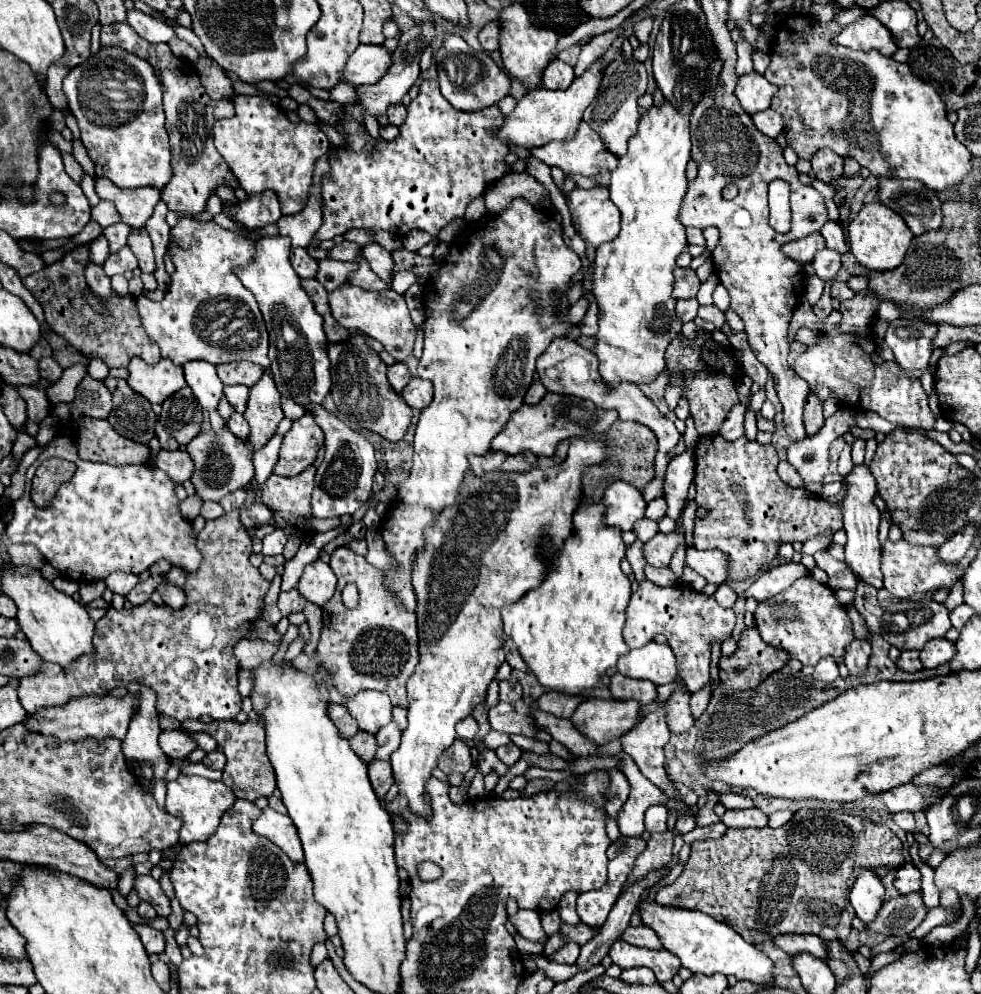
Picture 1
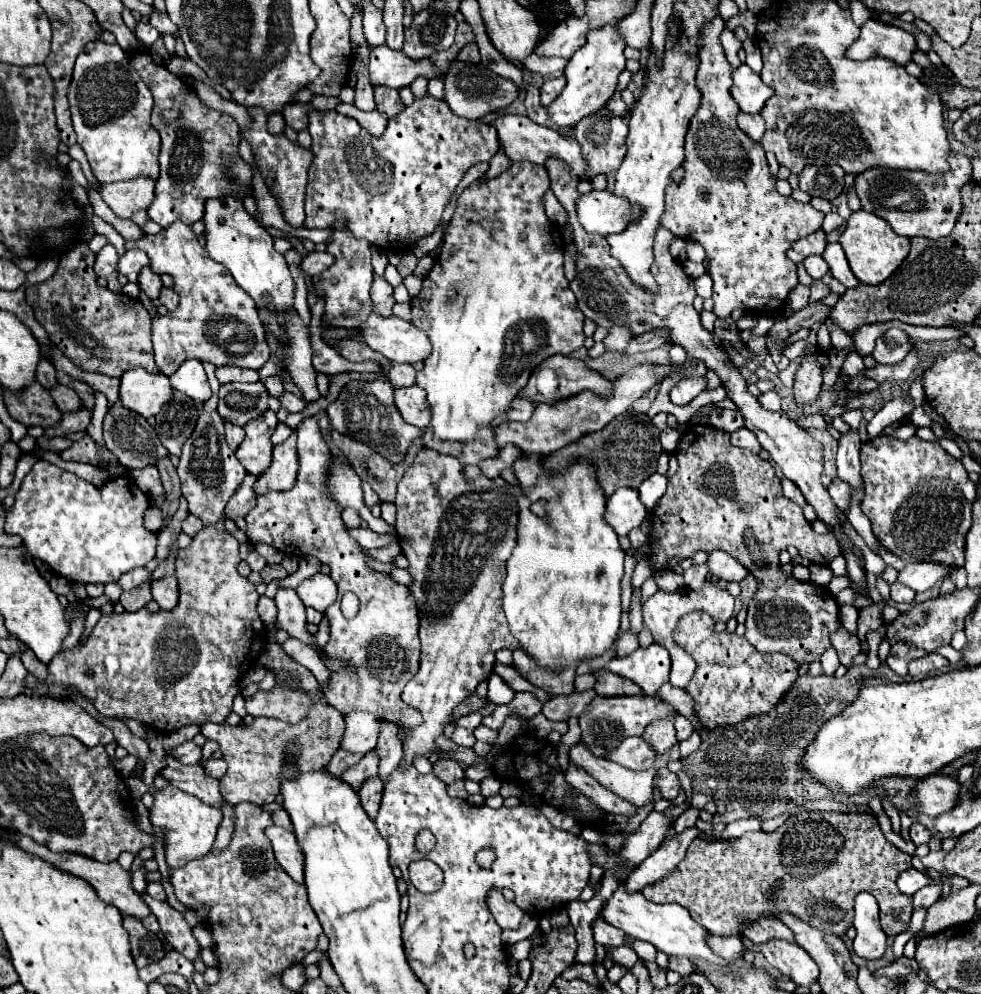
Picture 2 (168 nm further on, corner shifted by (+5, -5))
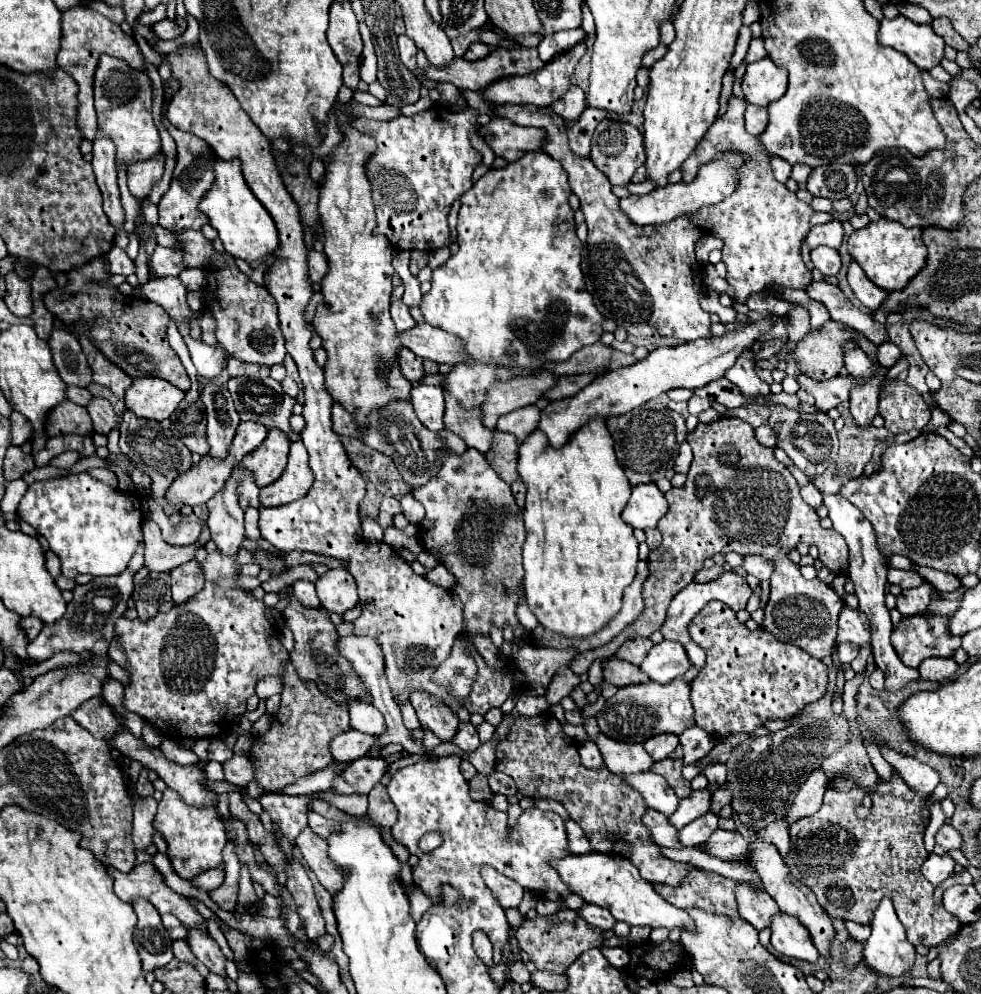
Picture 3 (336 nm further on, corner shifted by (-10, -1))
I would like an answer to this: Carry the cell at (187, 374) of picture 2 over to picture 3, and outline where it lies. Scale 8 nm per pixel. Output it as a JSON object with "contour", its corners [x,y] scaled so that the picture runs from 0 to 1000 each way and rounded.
{"contour":[[[190,324],[186,325],[181,332],[186,337],[189,346],[195,355],[195,361],[201,369],[201,375],[209,381],[209,383],[217,383],[225,371],[227,371],[227,349],[213,349],[205,343],[195,341],[193,336],[193,329]]]}

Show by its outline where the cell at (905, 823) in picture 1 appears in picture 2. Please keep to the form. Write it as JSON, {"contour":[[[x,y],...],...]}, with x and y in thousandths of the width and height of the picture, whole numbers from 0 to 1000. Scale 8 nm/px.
{"contour":[[[932,828],[928,832],[928,844],[932,846],[932,850],[940,850],[940,848],[946,848],[950,842],[950,836],[944,834],[940,828]]]}

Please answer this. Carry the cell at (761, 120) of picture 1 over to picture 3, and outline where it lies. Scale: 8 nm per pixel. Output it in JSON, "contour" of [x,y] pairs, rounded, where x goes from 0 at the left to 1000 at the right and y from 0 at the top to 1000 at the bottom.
{"contour":[[[764,106],[761,112],[759,112],[759,130],[768,136],[776,136],[782,128],[782,122],[784,122],[784,114],[780,108],[770,108],[770,106]]]}

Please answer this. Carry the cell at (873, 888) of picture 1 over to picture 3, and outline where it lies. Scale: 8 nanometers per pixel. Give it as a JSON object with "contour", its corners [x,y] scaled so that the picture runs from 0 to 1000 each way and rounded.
{"contour":[[[904,902],[892,914],[888,935],[890,939],[880,953],[882,969],[896,981],[916,983],[925,979],[933,967],[933,953],[925,947],[923,935]]]}

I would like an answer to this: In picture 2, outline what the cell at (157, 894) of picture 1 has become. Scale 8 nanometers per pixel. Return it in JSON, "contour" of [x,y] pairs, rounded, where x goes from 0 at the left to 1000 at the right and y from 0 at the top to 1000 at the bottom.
{"contour":[[[149,898],[145,902],[147,902],[149,910],[153,912],[153,916],[159,921],[163,935],[165,935],[169,947],[177,953],[177,957],[188,961],[192,967],[200,967],[200,963],[204,961],[204,951],[202,951],[200,943],[196,941],[196,935],[190,929],[190,925],[186,923],[186,919],[175,914],[171,908],[155,904]]]}

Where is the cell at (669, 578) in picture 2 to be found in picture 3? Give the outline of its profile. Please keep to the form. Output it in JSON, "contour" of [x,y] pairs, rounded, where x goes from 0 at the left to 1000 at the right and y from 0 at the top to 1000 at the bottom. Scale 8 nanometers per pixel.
{"contour":[[[727,568],[725,572],[715,572],[710,578],[708,578],[708,587],[719,587],[719,585],[727,585],[727,582],[731,582],[733,578],[737,576],[737,570],[733,570],[733,568]]]}

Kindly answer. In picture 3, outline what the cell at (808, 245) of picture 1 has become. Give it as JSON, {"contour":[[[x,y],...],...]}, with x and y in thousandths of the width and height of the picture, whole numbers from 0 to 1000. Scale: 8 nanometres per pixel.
{"contour":[[[847,222],[847,224],[841,224],[841,226],[831,226],[825,232],[821,242],[823,242],[823,246],[827,251],[831,251],[835,246],[843,246],[843,248],[855,251],[857,242],[859,242],[859,226],[857,226],[857,222]]]}

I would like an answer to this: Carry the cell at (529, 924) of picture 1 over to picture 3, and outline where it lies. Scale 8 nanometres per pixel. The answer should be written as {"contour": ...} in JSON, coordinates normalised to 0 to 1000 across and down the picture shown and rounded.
{"contour":[[[492,872],[490,880],[492,880],[494,890],[501,894],[501,898],[505,900],[505,904],[511,908],[513,914],[519,914],[519,912],[527,914],[529,912],[529,908],[533,904],[533,892],[529,892],[523,884],[507,878],[501,872]]]}

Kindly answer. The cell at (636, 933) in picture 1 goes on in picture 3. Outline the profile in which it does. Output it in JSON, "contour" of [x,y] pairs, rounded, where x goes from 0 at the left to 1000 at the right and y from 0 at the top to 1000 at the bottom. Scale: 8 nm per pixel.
{"contour":[[[598,908],[598,910],[594,910],[588,919],[590,919],[598,929],[611,933],[613,937],[627,935],[627,929],[629,929],[627,923],[625,923],[619,914],[615,914],[615,912],[611,912],[611,910],[602,910],[602,908]]]}

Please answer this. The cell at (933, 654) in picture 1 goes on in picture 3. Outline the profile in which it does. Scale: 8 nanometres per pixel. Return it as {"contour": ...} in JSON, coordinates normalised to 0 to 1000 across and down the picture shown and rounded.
{"contour":[[[947,661],[945,665],[941,665],[937,669],[937,677],[941,683],[949,683],[949,685],[963,685],[965,681],[969,681],[976,675],[976,667],[969,661]]]}

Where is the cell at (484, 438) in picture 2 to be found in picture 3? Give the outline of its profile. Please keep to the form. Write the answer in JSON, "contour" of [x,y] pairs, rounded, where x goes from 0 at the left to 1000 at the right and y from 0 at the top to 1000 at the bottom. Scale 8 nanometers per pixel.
{"contour":[[[454,395],[454,413],[464,413],[468,420],[468,440],[476,446],[476,450],[484,450],[488,456],[496,456],[496,452],[501,452],[501,444],[505,434],[496,432],[492,428],[492,418],[488,411],[482,413],[472,413],[468,411],[468,407],[464,405],[462,399],[458,399]]]}

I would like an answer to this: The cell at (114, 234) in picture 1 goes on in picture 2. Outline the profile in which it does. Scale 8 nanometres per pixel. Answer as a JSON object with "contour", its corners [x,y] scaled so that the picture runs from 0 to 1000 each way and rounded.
{"contour":[[[108,246],[100,257],[98,257],[98,265],[96,265],[96,273],[100,279],[109,281],[109,289],[115,294],[122,294],[124,288],[120,284],[120,275],[118,274],[120,267],[120,255],[116,251],[116,246]]]}

